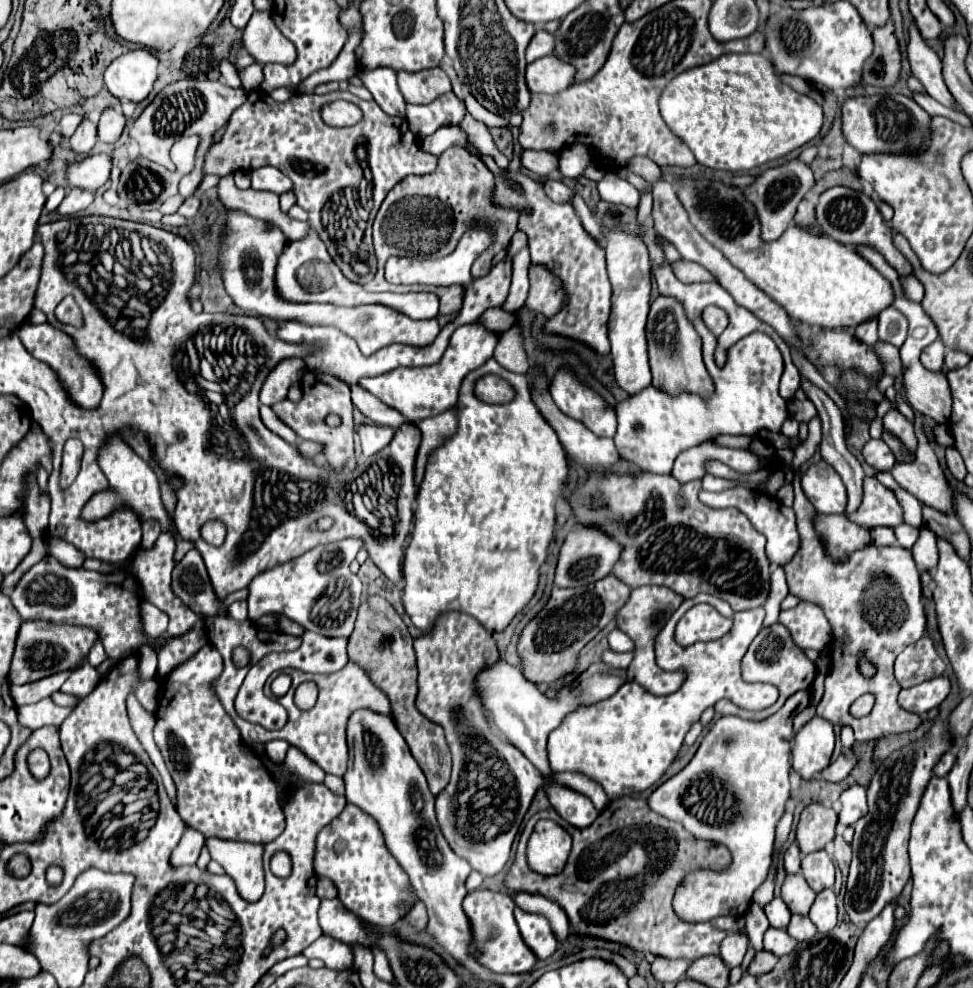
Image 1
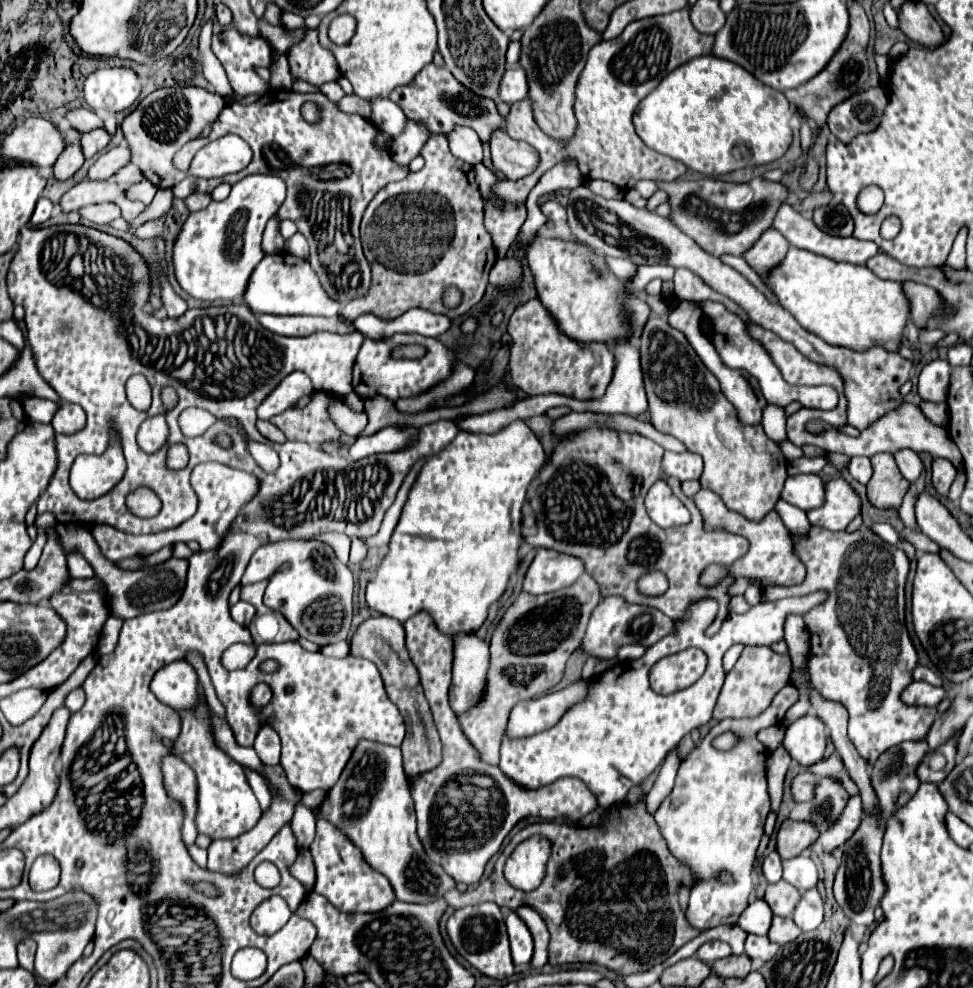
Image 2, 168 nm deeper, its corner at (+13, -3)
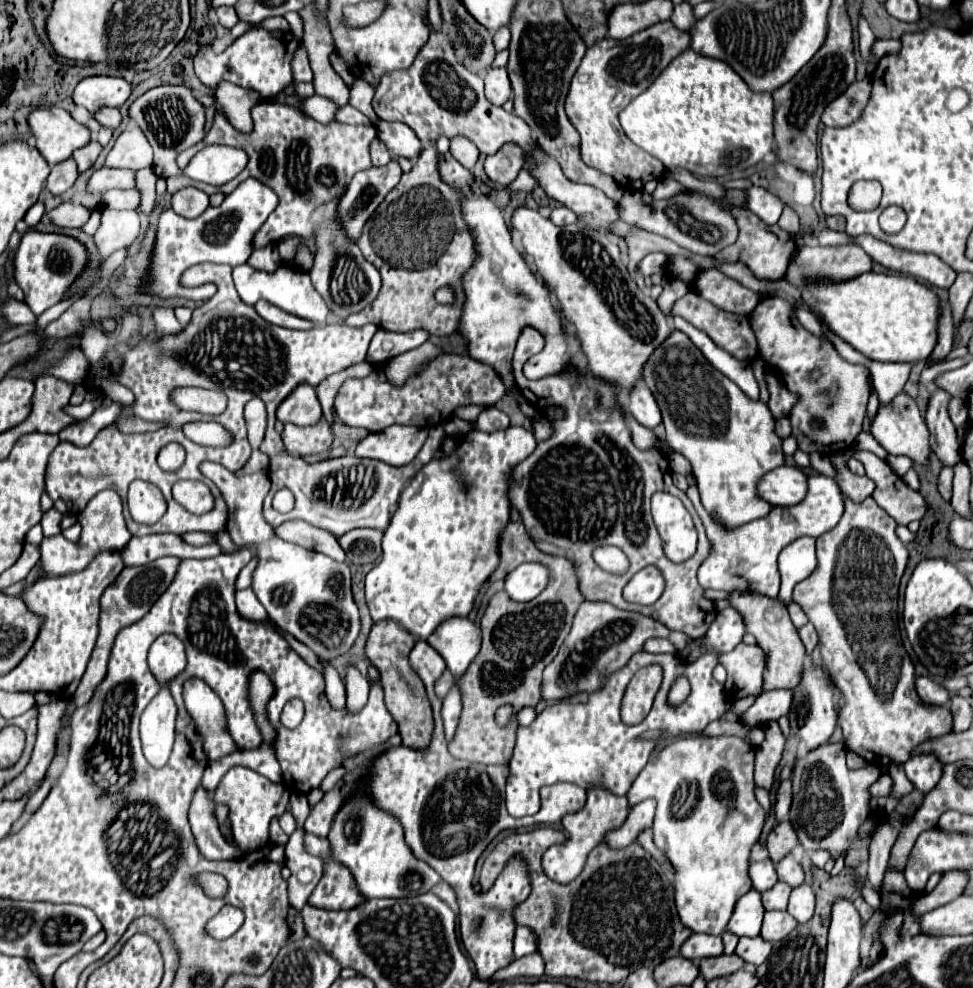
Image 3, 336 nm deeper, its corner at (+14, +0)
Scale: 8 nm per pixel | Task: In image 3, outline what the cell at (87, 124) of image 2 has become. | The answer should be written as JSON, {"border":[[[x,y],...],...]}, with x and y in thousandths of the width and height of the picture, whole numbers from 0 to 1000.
{"border":[[[108,108],[108,110],[102,110],[100,114],[96,114],[96,118],[104,124],[104,127],[108,127],[108,129],[122,129],[122,124],[124,124],[124,112],[120,110],[120,108]]]}

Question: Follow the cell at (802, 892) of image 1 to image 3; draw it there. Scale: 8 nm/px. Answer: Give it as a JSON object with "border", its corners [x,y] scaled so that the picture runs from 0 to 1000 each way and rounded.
{"border":[[[797,894],[790,902],[786,902],[782,906],[784,910],[784,918],[788,922],[807,922],[809,920],[809,912],[813,906],[813,898],[807,894]]]}

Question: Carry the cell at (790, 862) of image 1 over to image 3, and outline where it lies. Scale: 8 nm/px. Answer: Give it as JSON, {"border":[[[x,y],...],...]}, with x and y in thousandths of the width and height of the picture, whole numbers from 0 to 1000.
{"border":[[[784,869],[780,873],[772,873],[770,876],[770,888],[774,894],[774,900],[784,904],[790,898],[794,898],[799,894],[799,884],[797,884],[797,876],[792,869]]]}

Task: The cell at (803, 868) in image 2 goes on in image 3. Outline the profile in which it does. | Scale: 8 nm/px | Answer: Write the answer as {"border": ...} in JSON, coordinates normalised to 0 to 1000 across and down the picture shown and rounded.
{"border":[[[809,865],[805,871],[801,871],[801,873],[797,876],[797,880],[799,880],[799,888],[801,888],[801,892],[811,894],[813,898],[819,898],[819,896],[823,896],[823,894],[827,892],[825,878],[823,878],[821,873],[817,873],[813,865]]]}

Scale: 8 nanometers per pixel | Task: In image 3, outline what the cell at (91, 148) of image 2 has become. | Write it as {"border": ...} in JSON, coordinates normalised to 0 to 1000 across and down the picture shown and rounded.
{"border":[[[94,143],[91,147],[79,151],[73,159],[77,161],[81,175],[85,175],[85,173],[89,173],[91,169],[96,169],[96,165],[98,165],[100,159],[102,159],[102,155],[104,155],[104,147],[102,147],[100,143]]]}

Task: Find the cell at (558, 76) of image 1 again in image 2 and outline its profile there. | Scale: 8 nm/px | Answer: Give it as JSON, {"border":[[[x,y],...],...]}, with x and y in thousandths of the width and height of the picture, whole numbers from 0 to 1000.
{"border":[[[522,69],[514,85],[514,101],[528,105],[543,99],[543,81],[536,69]]]}

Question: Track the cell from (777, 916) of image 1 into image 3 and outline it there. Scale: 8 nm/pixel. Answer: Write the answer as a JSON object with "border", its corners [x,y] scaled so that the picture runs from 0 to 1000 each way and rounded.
{"border":[[[770,902],[755,914],[755,922],[747,936],[747,942],[757,948],[778,948],[782,942],[784,924],[786,920],[782,914],[782,906],[778,902]]]}

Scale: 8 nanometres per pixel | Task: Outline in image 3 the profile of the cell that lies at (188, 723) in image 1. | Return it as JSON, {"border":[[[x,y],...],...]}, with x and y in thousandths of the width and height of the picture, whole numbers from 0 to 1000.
{"border":[[[239,776],[225,793],[221,801],[221,813],[235,815],[235,829],[239,835],[239,849],[250,863],[258,863],[274,855],[276,849],[276,835],[279,829],[289,827],[295,821],[299,801],[291,793],[279,793],[274,786],[254,778],[254,776]]]}

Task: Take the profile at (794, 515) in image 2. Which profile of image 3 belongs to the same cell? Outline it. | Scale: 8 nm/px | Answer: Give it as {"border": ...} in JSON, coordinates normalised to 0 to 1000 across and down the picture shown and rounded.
{"border":[[[821,544],[801,560],[801,580],[803,580],[801,602],[807,610],[813,608],[815,594],[838,578],[838,572],[840,572],[840,566],[838,566],[836,544]]]}

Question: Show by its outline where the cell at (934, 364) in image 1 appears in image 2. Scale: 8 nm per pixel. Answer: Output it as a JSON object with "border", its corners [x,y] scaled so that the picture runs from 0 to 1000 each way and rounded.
{"border":[[[958,364],[952,370],[948,370],[943,381],[943,397],[948,405],[958,407],[970,407],[974,397],[974,383],[976,383],[976,370],[972,364]]]}

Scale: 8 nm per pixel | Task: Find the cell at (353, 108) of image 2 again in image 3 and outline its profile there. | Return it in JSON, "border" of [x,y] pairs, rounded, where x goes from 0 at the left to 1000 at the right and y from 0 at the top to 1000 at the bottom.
{"border":[[[322,96],[322,98],[313,100],[311,106],[313,106],[313,112],[324,122],[330,122],[330,127],[338,127],[338,122],[342,122],[342,118],[344,118],[344,112],[348,110],[346,106],[342,106],[342,102],[338,104],[338,100],[328,98],[328,96]]]}

